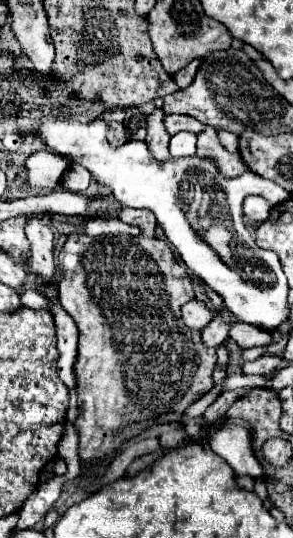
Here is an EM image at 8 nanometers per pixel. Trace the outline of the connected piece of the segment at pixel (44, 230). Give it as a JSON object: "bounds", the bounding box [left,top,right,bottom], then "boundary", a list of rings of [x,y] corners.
{"bounds":[26,217,56,281],"boundary":[[[30,217],[26,223],[26,237],[32,245],[32,257],[28,259],[30,271],[40,279],[50,281],[56,275],[54,263],[54,235],[44,219]]]}

